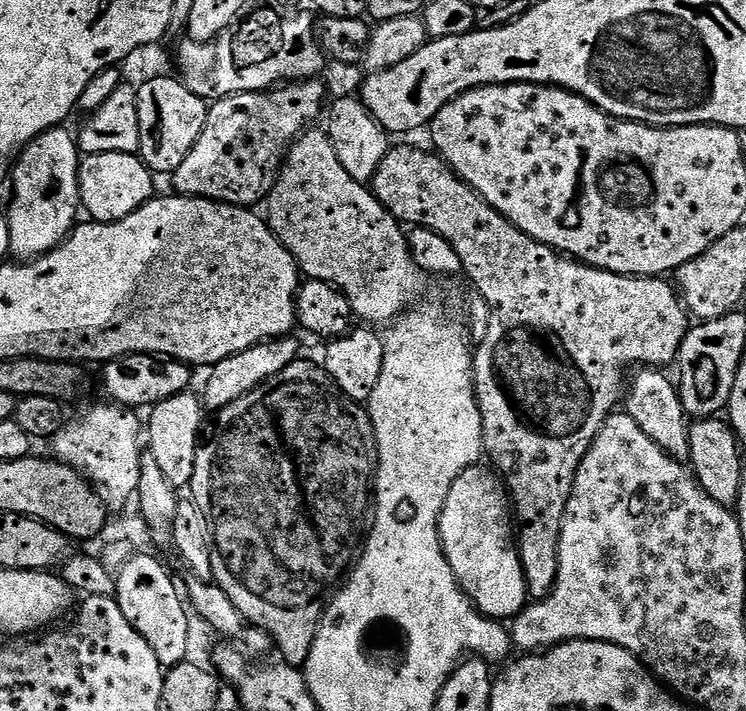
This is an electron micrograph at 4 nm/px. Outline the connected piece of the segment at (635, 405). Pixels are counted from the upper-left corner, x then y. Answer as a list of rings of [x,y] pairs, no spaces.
[[[644,366],[637,372],[640,373],[633,380],[631,377],[630,387],[626,392],[627,416],[634,418],[634,422],[642,426],[642,434],[658,442],[658,446],[662,446],[666,454],[670,454],[675,460],[687,461],[692,454],[688,433],[690,417],[682,406],[679,387],[674,383],[673,377],[671,380],[670,377],[663,376],[665,373],[661,369]]]

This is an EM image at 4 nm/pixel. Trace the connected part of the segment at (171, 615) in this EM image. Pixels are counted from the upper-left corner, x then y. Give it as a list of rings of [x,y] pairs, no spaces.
[[[143,554],[133,557],[116,577],[114,598],[122,614],[126,614],[126,622],[130,622],[130,626],[134,626],[134,630],[138,630],[142,638],[146,638],[150,650],[154,650],[160,660],[161,668],[167,670],[189,659],[188,647],[192,644],[192,632],[188,629],[190,612],[182,599],[181,589],[180,592],[176,589],[176,584],[172,581],[171,574],[164,569],[162,561]]]

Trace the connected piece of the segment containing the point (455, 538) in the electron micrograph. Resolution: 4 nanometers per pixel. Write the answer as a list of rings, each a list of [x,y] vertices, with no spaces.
[[[477,462],[462,470],[450,486],[450,494],[440,515],[440,541],[444,557],[450,562],[456,580],[464,594],[476,605],[483,616],[497,622],[508,622],[520,615],[529,603],[528,587],[518,547],[518,536],[514,531],[514,509],[510,503],[508,489],[499,472]]]

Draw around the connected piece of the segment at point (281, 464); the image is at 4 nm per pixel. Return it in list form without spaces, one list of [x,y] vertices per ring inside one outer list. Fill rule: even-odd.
[[[298,358],[290,366],[286,366],[286,370],[276,376],[269,376],[250,394],[238,398],[238,402],[219,409],[220,425],[216,428],[216,437],[209,444],[207,441],[197,448],[194,478],[190,485],[190,496],[195,504],[209,517],[220,516],[214,520],[212,580],[215,587],[221,588],[228,595],[230,602],[238,606],[238,610],[252,627],[261,628],[272,639],[275,651],[284,655],[281,656],[283,663],[299,669],[303,669],[310,658],[316,631],[320,629],[320,620],[324,617],[324,609],[328,607],[330,597],[337,591],[349,569],[355,565],[366,543],[366,533],[370,528],[370,509],[374,504],[374,477],[378,467],[376,435],[367,407],[361,401],[351,400],[346,396],[328,377],[328,371],[323,366],[319,363],[311,364],[304,359]]]

